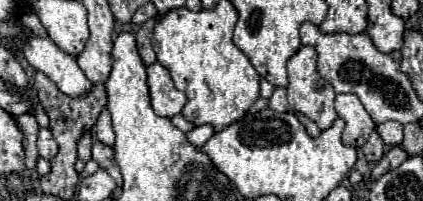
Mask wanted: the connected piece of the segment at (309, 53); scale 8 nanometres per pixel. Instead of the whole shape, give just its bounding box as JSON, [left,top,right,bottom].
[287,45,337,131]

